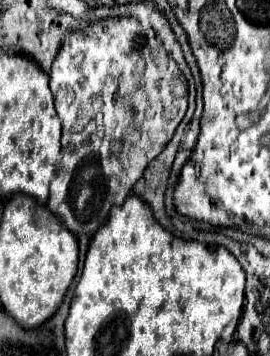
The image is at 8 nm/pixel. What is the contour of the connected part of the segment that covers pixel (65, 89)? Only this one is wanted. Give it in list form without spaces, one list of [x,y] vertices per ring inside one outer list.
[[[111,18],[65,36],[53,62],[51,92],[63,120],[63,154],[47,206],[73,234],[93,236],[107,222],[111,206],[125,202],[147,164],[173,138],[187,110],[187,80],[151,26],[135,18]]]

